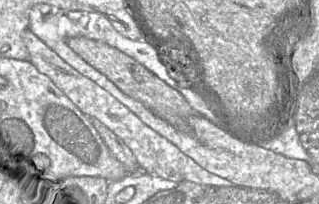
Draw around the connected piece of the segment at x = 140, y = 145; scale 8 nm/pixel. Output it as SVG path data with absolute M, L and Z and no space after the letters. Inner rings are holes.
M29 29L23 32L22 39L29 53L29 61L40 73L50 78L55 86L83 114L89 118L97 119L119 137L135 156L140 172L176 183L190 181L206 187L230 187L233 185L229 180L203 169L193 159L183 154L174 144L146 126L111 94L67 64Z

